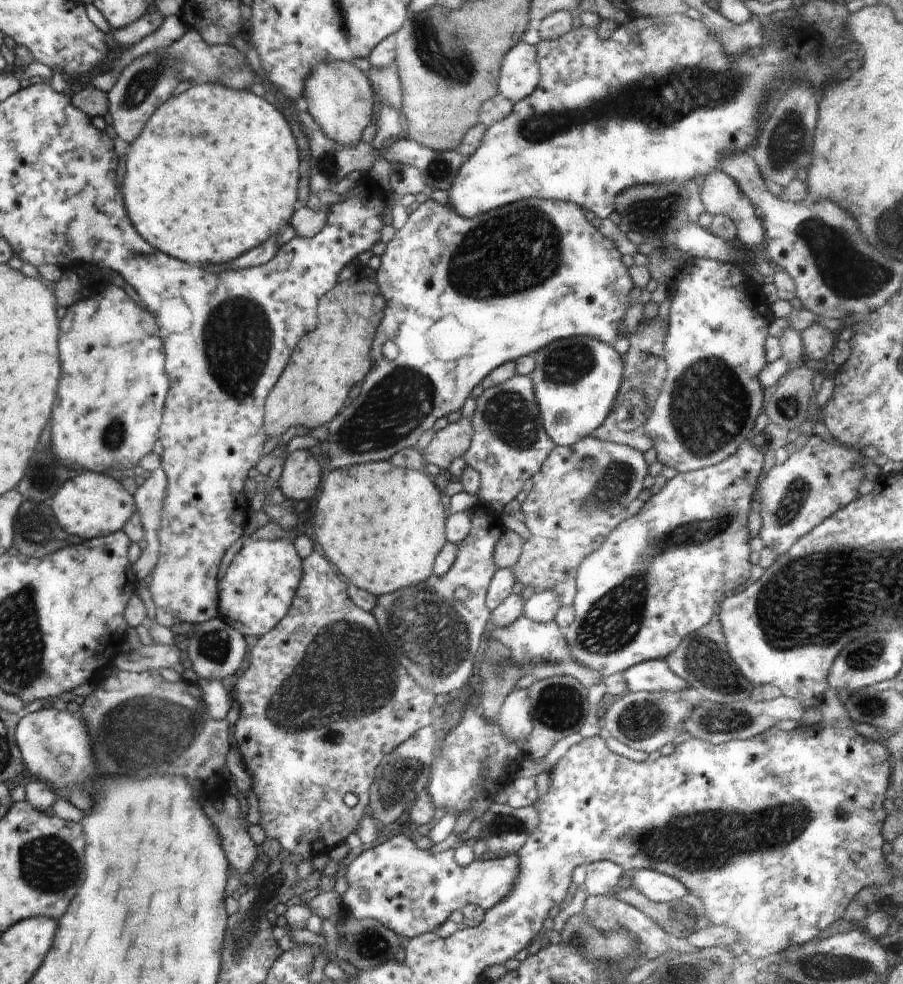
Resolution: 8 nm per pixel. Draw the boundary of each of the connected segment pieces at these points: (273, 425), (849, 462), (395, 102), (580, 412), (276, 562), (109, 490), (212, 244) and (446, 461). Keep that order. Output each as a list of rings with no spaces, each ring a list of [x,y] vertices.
[[[368,266],[360,268],[346,282],[336,286],[318,299],[318,326],[308,336],[300,338],[296,352],[290,356],[288,368],[277,379],[264,404],[264,434],[266,438],[282,436],[289,428],[301,426],[308,430],[324,426],[339,413],[352,386],[360,384],[370,373],[370,346],[384,317],[385,299],[377,284],[377,272]]]
[[[816,434],[808,438],[804,448],[792,452],[782,466],[770,468],[758,487],[759,513],[762,518],[759,538],[776,556],[784,555],[820,522],[834,515],[858,498],[858,488],[865,478],[860,466],[860,452],[835,439],[824,440]]]
[[[395,62],[386,69],[372,67],[366,74],[374,90],[376,108],[386,103],[400,111],[401,89],[395,70]]]
[[[573,337],[548,344],[540,352],[536,352],[535,368],[530,375],[536,401],[541,411],[544,429],[554,445],[571,446],[583,437],[591,437],[613,410],[615,399],[623,378],[621,356],[612,344],[605,344],[594,338]]]
[[[249,538],[248,542],[244,541],[244,545],[230,562],[224,578],[217,584],[220,590],[219,616],[226,624],[230,624],[230,628],[234,628],[244,637],[264,636],[264,633],[270,632],[288,614],[302,575],[301,558],[296,553],[294,545],[288,540],[254,540]]]
[[[92,471],[71,476],[50,500],[49,507],[64,531],[81,536],[84,541],[122,531],[132,516],[139,512],[135,496],[124,488],[120,480],[116,480],[116,476]]]
[[[203,83],[192,85],[192,88],[188,88],[178,96],[173,95],[169,100],[161,103],[147,119],[140,135],[127,147],[125,156],[126,176],[121,188],[124,194],[124,205],[132,225],[135,226],[139,236],[146,238],[155,250],[188,264],[198,264],[202,267],[204,262],[206,266],[209,265],[208,262],[212,262],[212,265],[230,263],[253,247],[263,244],[269,237],[281,234],[289,225],[295,211],[294,203],[297,201],[299,188],[300,154],[296,140],[292,136],[291,124],[272,104],[246,89],[232,89],[220,83]]]
[[[460,418],[436,432],[428,447],[421,454],[426,464],[448,469],[453,460],[468,451],[473,438],[471,418]]]

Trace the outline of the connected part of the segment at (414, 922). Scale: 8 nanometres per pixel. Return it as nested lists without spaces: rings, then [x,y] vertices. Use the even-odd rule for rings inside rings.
[[[396,834],[384,844],[362,852],[346,868],[348,890],[341,896],[342,910],[358,919],[378,920],[386,929],[413,938],[436,930],[454,910],[464,906],[475,905],[488,911],[511,892],[517,881],[517,854],[492,860],[474,859],[468,866],[458,866],[453,854],[453,848],[432,854],[418,848],[409,837]],[[362,892],[368,892],[364,901],[360,898]]]

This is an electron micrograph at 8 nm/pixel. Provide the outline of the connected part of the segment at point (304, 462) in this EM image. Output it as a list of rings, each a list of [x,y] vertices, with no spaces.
[[[308,449],[294,450],[284,458],[283,470],[276,484],[290,502],[311,500],[322,480],[320,463]]]

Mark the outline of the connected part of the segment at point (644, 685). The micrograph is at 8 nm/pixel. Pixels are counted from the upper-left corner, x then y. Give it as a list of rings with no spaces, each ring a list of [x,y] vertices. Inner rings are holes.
[[[651,659],[627,669],[623,673],[625,691],[648,693],[678,693],[690,686],[672,673],[664,659]]]

